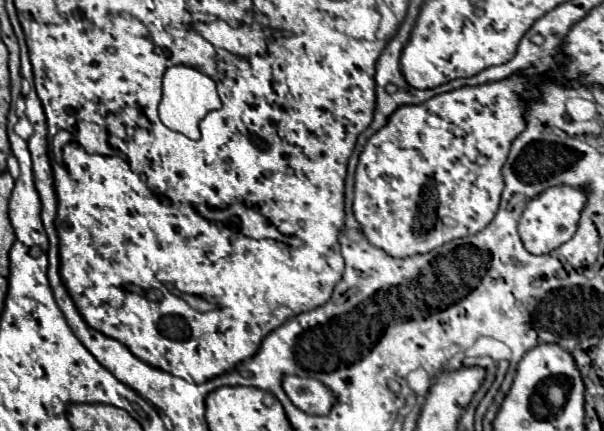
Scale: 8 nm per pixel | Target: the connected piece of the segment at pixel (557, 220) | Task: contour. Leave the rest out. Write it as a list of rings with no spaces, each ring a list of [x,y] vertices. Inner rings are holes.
[[[552,187],[552,189],[544,191],[538,199],[532,199],[526,205],[526,209],[520,217],[520,223],[518,223],[518,233],[520,233],[524,249],[532,255],[546,255],[546,253],[554,251],[556,247],[560,247],[562,243],[566,243],[576,231],[576,223],[580,219],[580,211],[582,211],[584,203],[586,203],[584,193],[576,191],[572,187]],[[534,207],[536,207],[536,215],[534,215]],[[530,217],[534,219],[534,223],[530,223]]]

